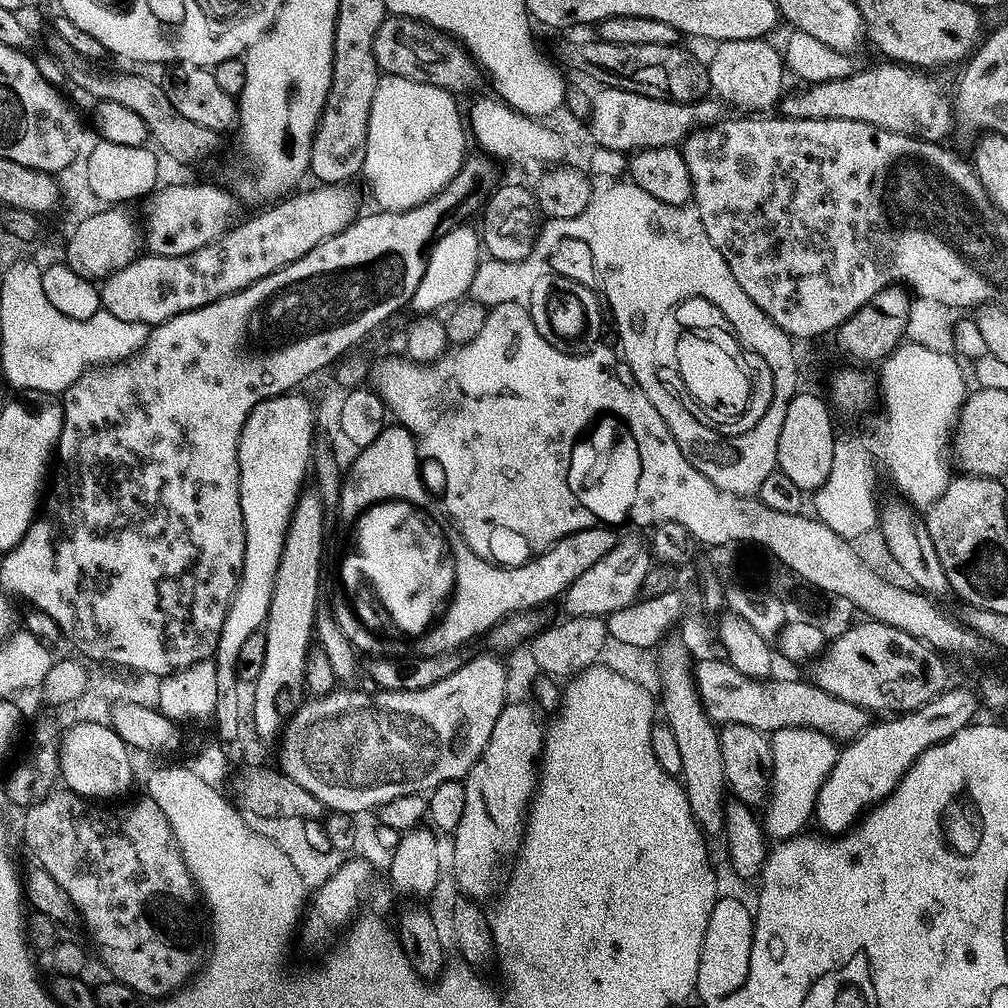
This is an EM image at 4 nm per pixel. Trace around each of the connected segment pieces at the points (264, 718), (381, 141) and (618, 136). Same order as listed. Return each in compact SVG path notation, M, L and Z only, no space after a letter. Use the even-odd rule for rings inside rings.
M301 491L284 532L284 545L278 570L274 574L268 616L262 629L266 638L262 670L251 685L252 728L260 740L275 741L288 717L300 707L306 696L304 671L310 651L308 643L312 644L314 640L316 606L321 599L319 582L322 575L320 558L324 554L324 517L326 511L318 492Z
M387 74L377 79L371 95L367 118L366 154L363 156L361 171L379 209L390 212L412 209L441 192L463 168L466 132L454 100L455 97L444 88L421 79L414 80Z
M607 86L599 89L600 93L593 95L592 108L586 121L586 128L592 131L592 144L618 150L625 154L630 154L641 148L671 148L679 145L689 132L698 128L707 128L721 119L721 101L716 98L703 98L692 100L688 103L676 101L674 99L656 99L646 97L640 93L632 93L630 90L620 88L609 88Z

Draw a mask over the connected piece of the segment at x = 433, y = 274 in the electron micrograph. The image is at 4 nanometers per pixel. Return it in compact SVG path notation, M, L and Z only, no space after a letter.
M463 224L450 229L432 245L428 253L428 265L424 267L424 273L418 282L418 290L414 290L412 295L411 311L432 314L435 313L432 312L435 308L440 308L443 304L455 305L469 295L474 276L482 268L482 236L475 227L472 229L470 225Z

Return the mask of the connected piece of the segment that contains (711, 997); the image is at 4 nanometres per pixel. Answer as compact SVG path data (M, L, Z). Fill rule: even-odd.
M721 895L714 910L710 910L710 922L706 922L706 934L702 938L702 954L698 958L698 978L695 995L705 1002L721 1000L734 994L746 982L750 970L750 950L754 938L754 912L740 900Z

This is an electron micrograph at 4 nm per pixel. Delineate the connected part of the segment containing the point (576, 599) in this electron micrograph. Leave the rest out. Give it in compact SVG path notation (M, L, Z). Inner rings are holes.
M636 536L617 539L615 546L608 551L590 570L578 574L574 582L562 593L565 617L598 616L607 617L636 602L642 586L642 580L654 565L654 557L649 545Z

